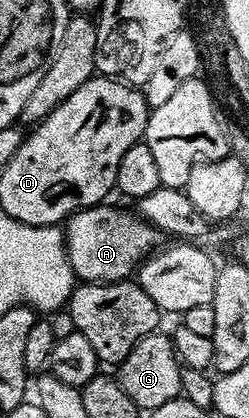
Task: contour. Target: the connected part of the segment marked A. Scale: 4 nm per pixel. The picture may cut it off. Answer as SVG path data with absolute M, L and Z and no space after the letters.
M97 204L79 209L67 219L64 230L64 244L68 252L68 262L72 265L73 275L84 284L120 284L127 274L135 275L138 267L157 245L158 232L135 213L115 210L109 204Z

